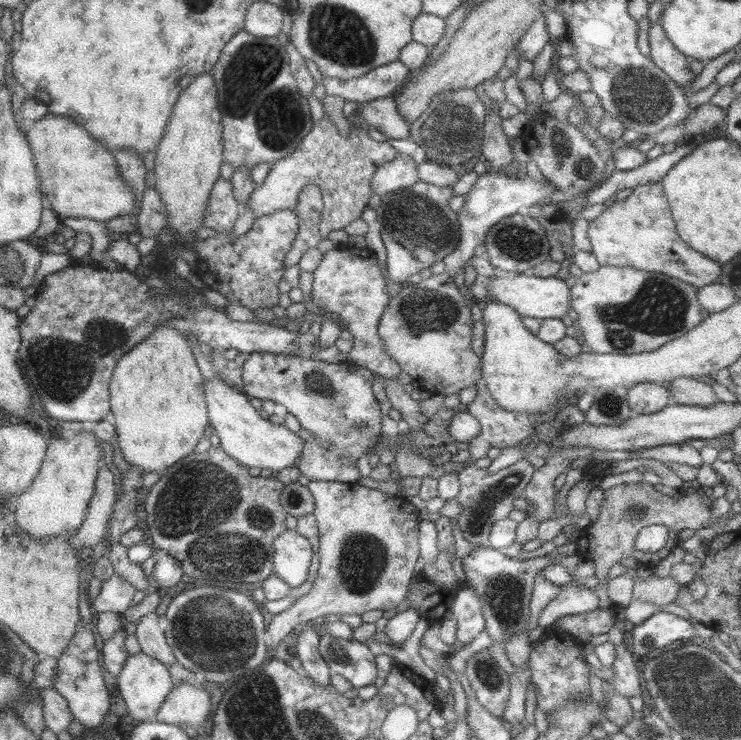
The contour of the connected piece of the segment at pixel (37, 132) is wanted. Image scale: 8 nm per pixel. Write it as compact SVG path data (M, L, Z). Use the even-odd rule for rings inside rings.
M49 112L45 118L34 123L27 123L25 133L32 149L40 190L48 198L52 210L60 218L85 218L105 222L116 216L136 214L134 191L118 172L118 165L112 152L108 152L102 144L98 144L82 126L74 123L70 118Z

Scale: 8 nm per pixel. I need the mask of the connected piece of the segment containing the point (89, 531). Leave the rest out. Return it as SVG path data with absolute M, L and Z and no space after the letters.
M103 460L100 461L95 491L88 503L88 513L82 521L82 525L75 534L75 541L82 549L96 546L102 541L106 528L109 525L113 506L116 500L116 484L114 474Z

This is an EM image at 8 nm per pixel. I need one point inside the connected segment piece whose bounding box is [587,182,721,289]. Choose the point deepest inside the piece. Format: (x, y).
(639, 231)

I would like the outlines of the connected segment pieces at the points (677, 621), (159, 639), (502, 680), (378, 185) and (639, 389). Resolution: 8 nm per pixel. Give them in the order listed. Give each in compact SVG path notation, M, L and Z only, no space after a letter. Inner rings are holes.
M670 612L652 614L644 622L631 627L631 632L631 651L641 662L654 648L663 650L664 646L676 640L686 642L690 638L697 638L696 629L692 623Z
M142 615L136 626L135 636L140 644L142 653L158 659L168 666L176 663L176 658L170 644L168 644L165 631L158 627L158 615Z
M489 649L474 653L466 664L465 677L474 691L474 697L494 717L502 718L502 711L510 698L508 672L492 658Z
M399 153L394 160L386 161L372 175L372 194L381 196L398 189L408 189L420 181L418 165L405 153Z
M638 384L627 390L627 402L634 414L653 414L670 403L670 392L663 385Z

